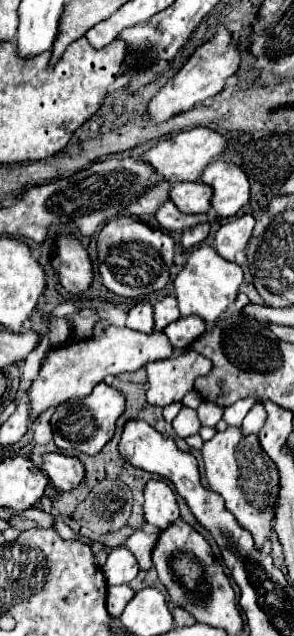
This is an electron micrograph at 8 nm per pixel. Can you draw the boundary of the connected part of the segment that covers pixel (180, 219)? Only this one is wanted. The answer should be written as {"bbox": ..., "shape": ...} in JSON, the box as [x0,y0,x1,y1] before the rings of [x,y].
{"bbox":[154,201,210,231],"shape":[[[170,201],[162,203],[162,207],[158,207],[158,211],[154,213],[154,219],[166,231],[184,231],[188,227],[194,227],[196,223],[210,221],[208,215],[182,215]]]}

